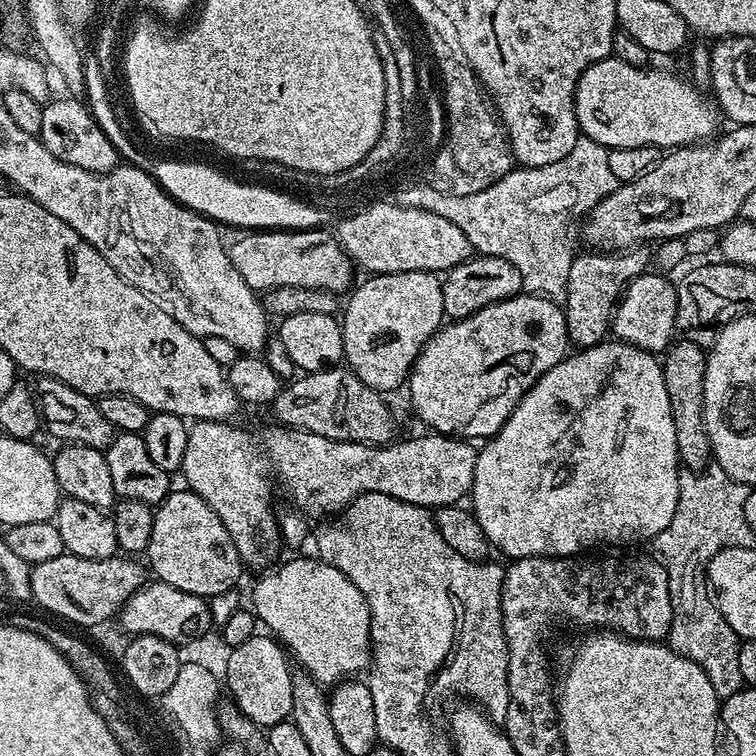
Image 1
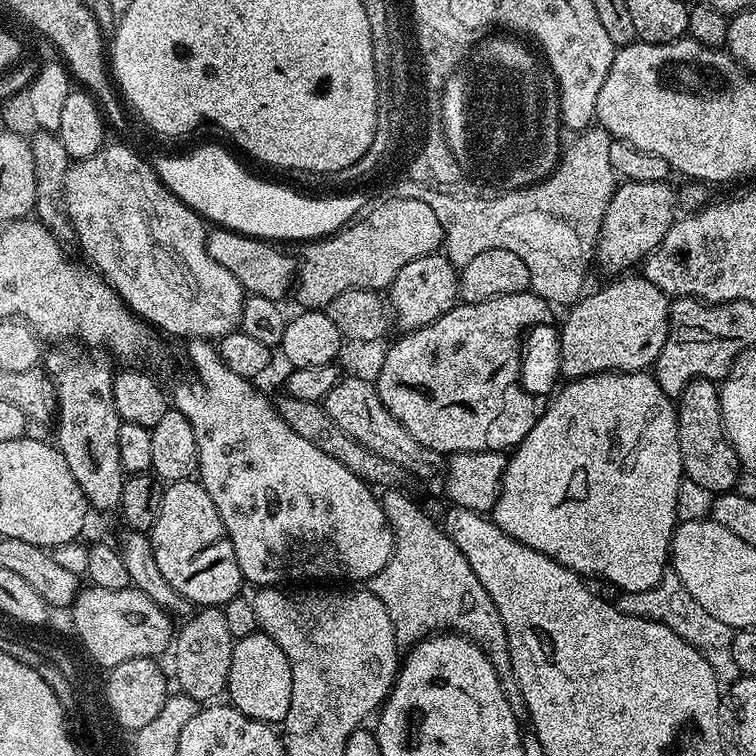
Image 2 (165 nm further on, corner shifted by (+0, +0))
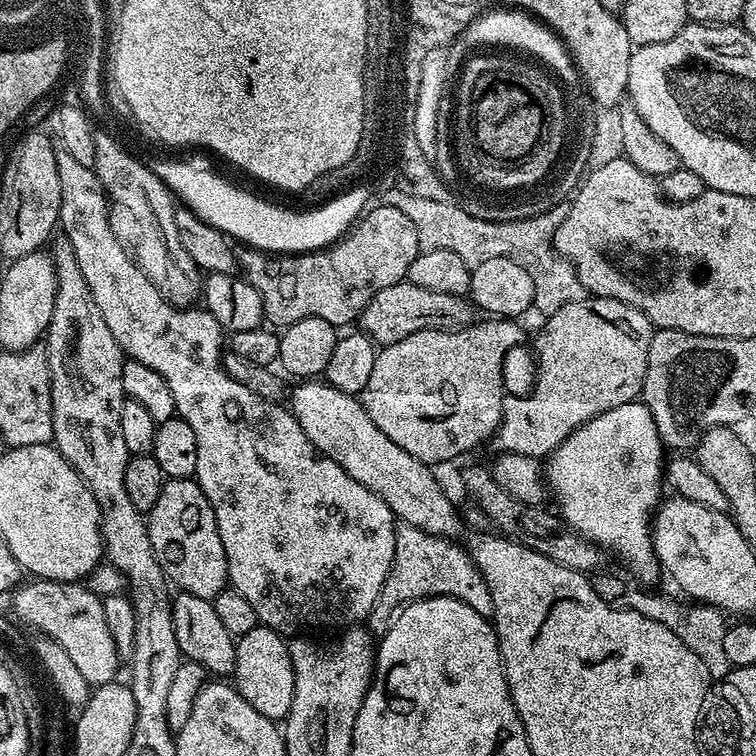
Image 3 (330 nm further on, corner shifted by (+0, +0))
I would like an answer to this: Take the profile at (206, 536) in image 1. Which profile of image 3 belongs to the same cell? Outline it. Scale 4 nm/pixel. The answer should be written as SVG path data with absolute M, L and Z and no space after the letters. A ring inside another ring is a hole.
M195 479L168 480L162 490L162 498L154 502L146 519L150 546L158 558L160 569L169 581L177 584L175 587L179 591L213 601L223 588L229 587L226 550L222 550L218 522L206 494Z

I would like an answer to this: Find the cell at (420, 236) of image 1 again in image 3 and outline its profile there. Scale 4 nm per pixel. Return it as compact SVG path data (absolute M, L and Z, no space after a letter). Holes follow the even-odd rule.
M385 203L379 207L369 207L347 235L323 250L275 258L256 250L239 253L239 267L242 272L244 268L243 275L258 290L269 325L283 330L302 318L326 318L326 322L337 326L359 321L361 310L378 290L386 290L386 286L394 286L407 277L414 258L421 253L418 230L402 210Z

